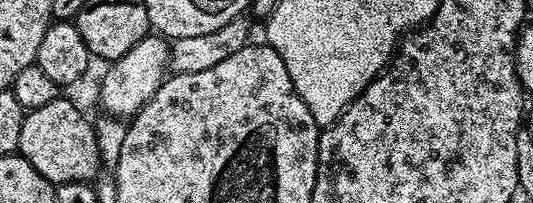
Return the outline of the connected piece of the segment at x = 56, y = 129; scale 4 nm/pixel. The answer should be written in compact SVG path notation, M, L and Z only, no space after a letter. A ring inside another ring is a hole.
M57 98L47 106L31 109L25 115L18 149L19 155L24 156L26 162L30 162L30 166L34 166L34 170L38 170L38 174L42 174L42 178L46 178L53 186L75 180L92 182L100 172L100 140L96 137L91 122L70 101L64 99Z

